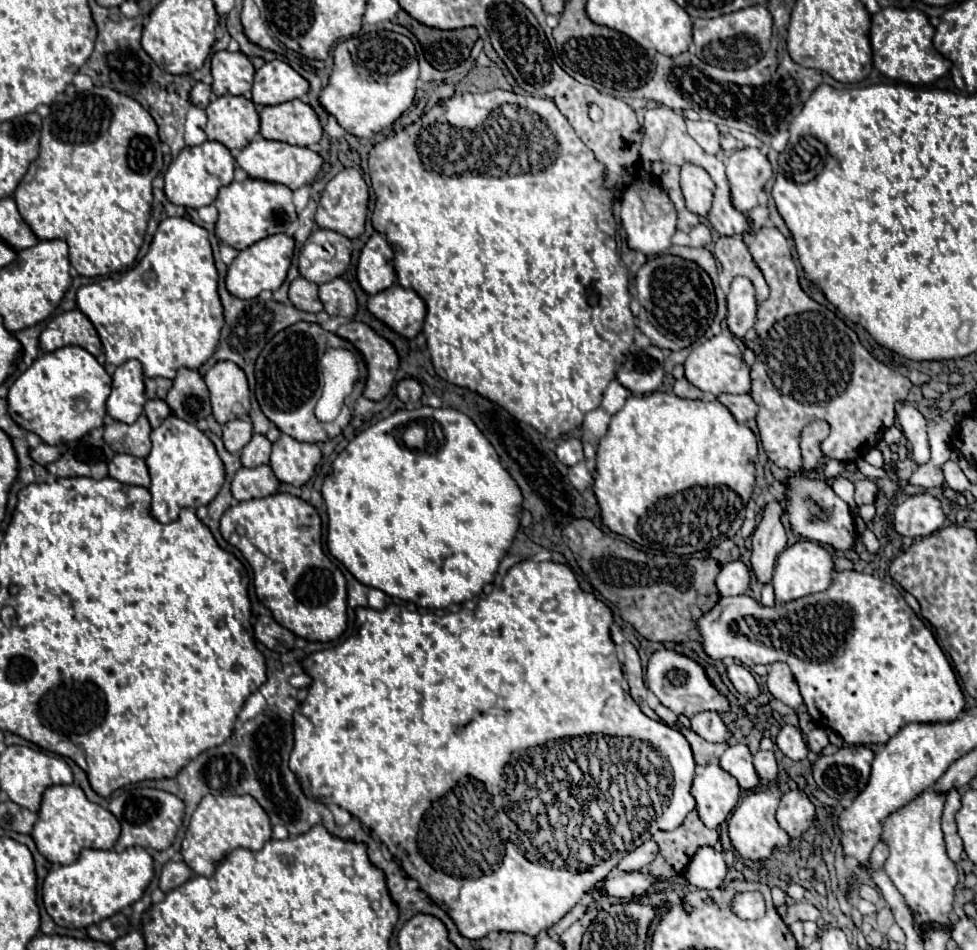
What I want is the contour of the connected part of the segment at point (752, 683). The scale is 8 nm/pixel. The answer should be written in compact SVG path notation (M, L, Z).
M728 661L728 675L730 675L730 681L734 683L734 687L736 687L736 691L740 695L744 695L748 699L754 699L754 697L760 695L758 683L756 683L754 675L746 667L742 667L742 665L734 663L734 661Z

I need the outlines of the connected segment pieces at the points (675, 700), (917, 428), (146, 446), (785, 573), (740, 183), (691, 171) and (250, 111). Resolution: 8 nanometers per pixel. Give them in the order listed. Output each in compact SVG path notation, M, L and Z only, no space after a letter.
M658 649L652 653L646 667L646 683L662 705L672 709L676 715L686 715L688 719L702 711L722 713L730 709L728 699L722 693L718 693L718 689L708 679L704 667L674 649Z
M904 403L898 411L898 421L910 445L910 457L918 465L924 465L930 459L930 445L928 445L924 415L914 405Z
M140 415L136 423L126 425L120 421L112 421L104 427L104 441L112 445L116 453L128 453L134 457L148 457L150 453L150 423L146 415Z
M798 541L786 547L776 559L776 569L772 577L772 585L776 591L776 603L794 601L798 597L824 591L828 589L828 585L832 585L832 575L834 575L834 557L830 555L830 551L812 541Z
M740 149L728 155L726 175L732 185L732 201L740 211L750 211L758 205L758 193L772 177L772 165L760 149Z
M688 163L680 171L680 187L686 199L686 207L698 217L706 217L708 209L712 207L712 197L716 189L710 175L698 165Z
M214 97L206 109L206 135L220 141L228 149L246 147L260 131L260 115L256 105L246 97Z

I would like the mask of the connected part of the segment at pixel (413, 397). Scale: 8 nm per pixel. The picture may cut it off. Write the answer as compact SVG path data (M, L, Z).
M406 378L401 380L398 383L398 387L396 387L396 393L398 393L398 397L400 397L400 401L406 401L406 397L410 395L410 401L408 403L416 403L416 401L420 401L420 395L422 395L422 387L420 387L420 383L413 378Z

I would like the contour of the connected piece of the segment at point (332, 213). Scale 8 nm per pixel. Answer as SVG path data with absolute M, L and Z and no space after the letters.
M342 169L324 189L318 211L316 211L316 223L322 229L336 231L348 239L356 239L364 233L364 223L368 215L368 187L362 175L356 169Z

